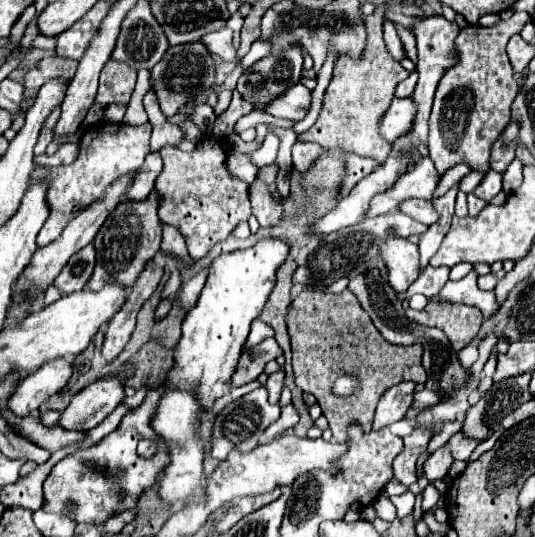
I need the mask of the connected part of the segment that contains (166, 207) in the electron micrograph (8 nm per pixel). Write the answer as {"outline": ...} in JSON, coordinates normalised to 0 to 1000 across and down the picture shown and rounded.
{"outline":[[[378,253],[378,272],[359,283],[325,276],[299,279],[307,317],[292,331],[292,358],[299,361],[295,402],[340,432],[359,480],[378,480],[404,451],[419,447],[449,410],[464,410],[467,402],[464,346],[426,324],[419,309],[422,276],[426,268],[404,253]]]}

